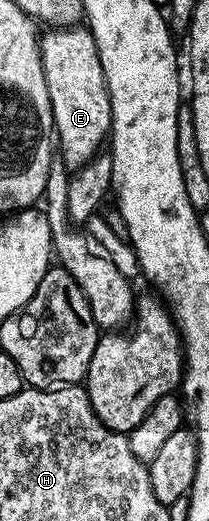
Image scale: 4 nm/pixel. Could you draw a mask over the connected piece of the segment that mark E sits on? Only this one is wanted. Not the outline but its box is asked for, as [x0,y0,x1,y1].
[39,26,111,170]

